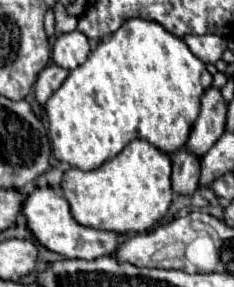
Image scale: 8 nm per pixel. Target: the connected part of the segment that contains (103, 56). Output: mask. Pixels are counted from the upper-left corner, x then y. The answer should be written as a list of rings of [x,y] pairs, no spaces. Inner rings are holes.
[[[128,19],[116,33],[104,37],[88,55],[86,63],[70,71],[68,79],[48,99],[46,115],[52,153],[58,161],[66,161],[82,171],[100,167],[118,155],[118,151],[122,151],[122,147],[126,147],[126,143],[136,137],[154,143],[154,147],[166,153],[174,153],[186,145],[190,127],[194,125],[200,111],[202,91],[206,91],[210,85],[212,75],[206,71],[206,65],[196,55],[192,55],[180,37],[168,33],[154,21]]]

